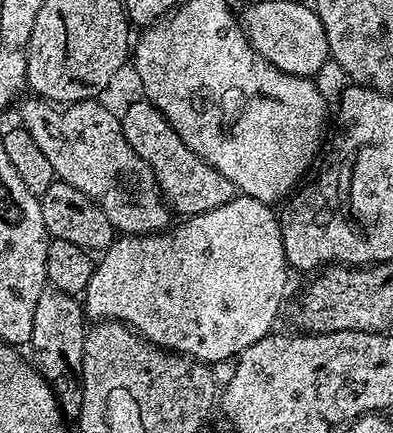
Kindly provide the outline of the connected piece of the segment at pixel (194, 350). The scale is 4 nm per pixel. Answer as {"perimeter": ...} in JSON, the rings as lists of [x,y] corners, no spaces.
{"perimeter":[[[235,196],[227,204],[215,208],[211,212],[186,217],[176,226],[177,223],[172,228],[155,234],[130,234],[114,237],[113,243],[96,259],[93,275],[83,295],[85,313],[93,320],[123,322],[137,331],[146,342],[153,342],[165,350],[175,351],[176,354],[186,354],[189,358],[197,358],[206,364],[212,364],[227,357],[236,358],[248,346],[266,338],[276,327],[273,325],[277,322],[277,313],[281,310],[281,301],[284,300],[285,289],[289,286],[291,267],[285,258],[278,211],[270,203],[260,202],[254,198]]]}

